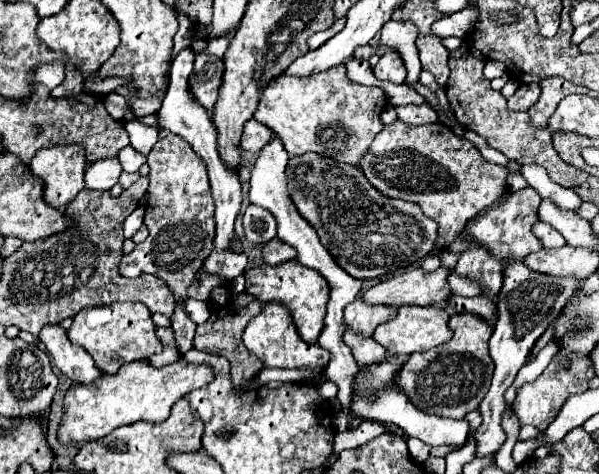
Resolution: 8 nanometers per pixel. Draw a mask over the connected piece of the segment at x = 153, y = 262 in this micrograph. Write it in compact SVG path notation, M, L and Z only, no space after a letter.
M162 132L154 150L148 154L148 202L144 224L150 234L142 244L126 254L120 260L120 274L126 278L136 278L140 274L154 274L162 278L174 294L176 308L170 316L176 344L180 354L186 354L192 348L196 324L184 310L184 302L188 300L188 286L196 278L196 272L202 268L204 260L210 256L214 248L214 202L210 196L210 182L206 164L202 158L190 148L186 140L172 132Z

